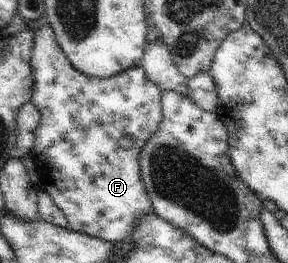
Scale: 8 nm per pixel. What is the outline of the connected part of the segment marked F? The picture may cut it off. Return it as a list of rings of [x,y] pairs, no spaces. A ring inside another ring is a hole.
[[[44,16],[26,23],[33,31],[31,50],[33,87],[30,102],[38,108],[40,121],[31,148],[34,168],[39,176],[38,187],[46,191],[65,214],[66,229],[98,237],[103,241],[128,242],[126,238],[138,226],[136,218],[153,210],[141,179],[139,154],[162,122],[161,90],[147,79],[141,65],[134,65],[120,74],[105,79],[78,72],[62,52]]]

